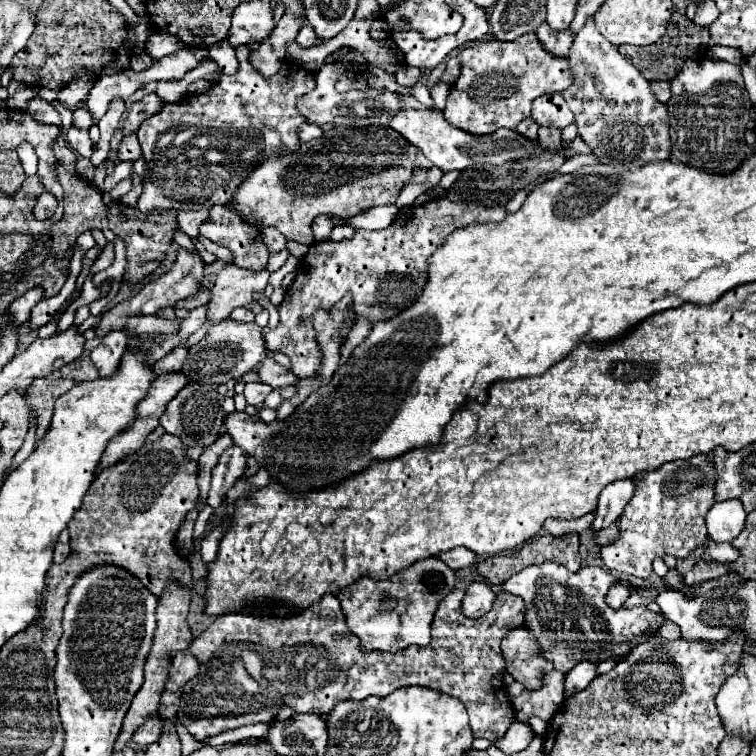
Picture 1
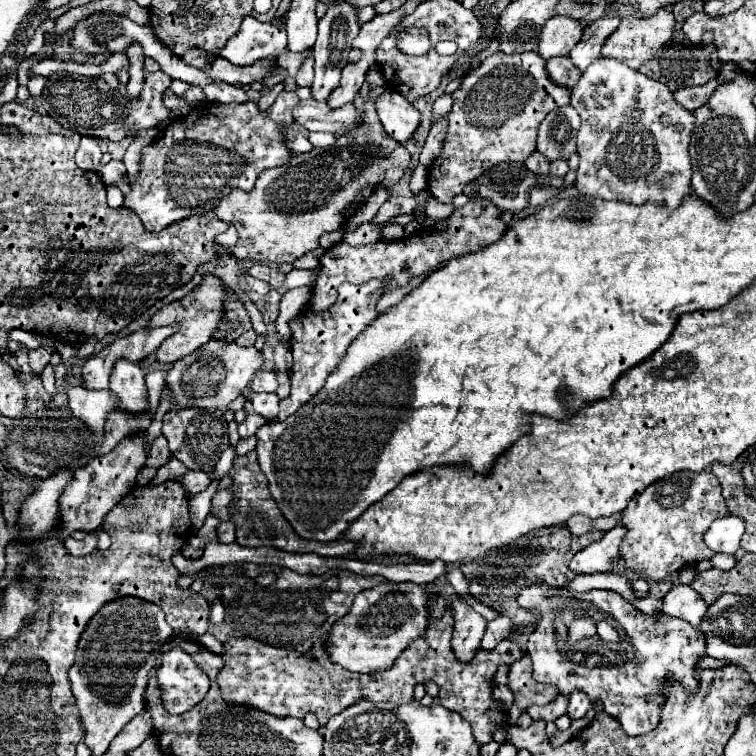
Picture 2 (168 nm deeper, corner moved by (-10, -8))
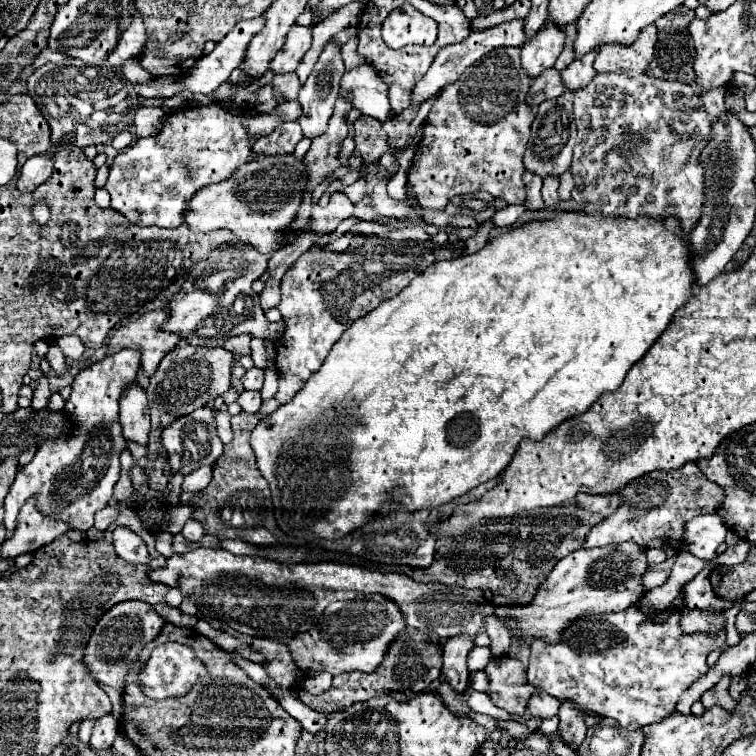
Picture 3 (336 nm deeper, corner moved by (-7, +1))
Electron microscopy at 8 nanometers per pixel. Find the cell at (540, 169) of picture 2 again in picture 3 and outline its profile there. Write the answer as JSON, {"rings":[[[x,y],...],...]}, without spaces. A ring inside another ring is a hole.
{"rings":[[[525,172],[525,184],[527,184],[527,202],[525,208],[527,210],[541,210],[543,208],[543,200],[541,200],[541,186],[543,180],[531,172]]]}

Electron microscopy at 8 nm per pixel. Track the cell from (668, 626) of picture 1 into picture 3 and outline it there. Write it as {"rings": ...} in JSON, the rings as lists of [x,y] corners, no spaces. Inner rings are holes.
{"rings":[[[724,676],[711,690],[703,693],[701,702],[706,709],[719,705],[729,713],[734,711],[736,702],[729,695],[731,680],[731,676]]]}

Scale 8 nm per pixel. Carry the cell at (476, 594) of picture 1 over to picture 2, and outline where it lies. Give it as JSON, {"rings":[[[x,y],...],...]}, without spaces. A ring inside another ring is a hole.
{"rings":[[[458,595],[448,597],[450,607],[454,607],[454,637],[452,637],[452,649],[460,661],[470,661],[474,657],[474,651],[480,647],[480,641],[486,633],[488,621],[470,609],[466,603],[458,601]]]}

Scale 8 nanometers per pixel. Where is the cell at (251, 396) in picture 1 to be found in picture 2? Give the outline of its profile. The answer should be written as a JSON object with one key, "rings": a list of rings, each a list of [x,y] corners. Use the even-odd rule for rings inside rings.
{"rings":[[[254,393],[252,395],[252,407],[264,419],[276,421],[278,409],[280,409],[280,397],[276,393]]]}

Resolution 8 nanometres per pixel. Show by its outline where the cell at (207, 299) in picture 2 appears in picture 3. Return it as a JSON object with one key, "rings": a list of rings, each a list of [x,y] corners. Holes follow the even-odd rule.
{"rings":[[[161,310],[147,312],[141,318],[127,322],[119,328],[115,328],[113,336],[107,340],[107,352],[105,356],[111,356],[123,348],[133,348],[141,352],[141,368],[145,376],[153,376],[161,358],[177,346],[181,340],[179,336],[173,336],[171,332],[161,332],[157,324],[161,324],[165,316],[161,316]]]}

